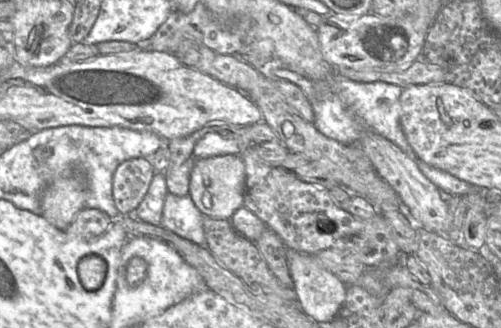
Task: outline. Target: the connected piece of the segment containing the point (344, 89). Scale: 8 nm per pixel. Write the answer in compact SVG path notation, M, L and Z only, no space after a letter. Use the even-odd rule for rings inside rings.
M271 64L270 75L286 79L304 91L314 111L313 124L323 135L343 144L359 144L365 130L374 130L398 146L447 198L449 194L461 196L479 189L448 172L428 165L416 155L407 141L400 122L399 98L402 87L385 81L358 82L333 75L331 79L314 81L281 64Z

